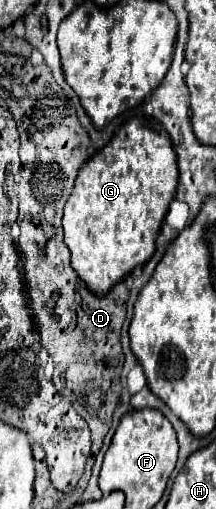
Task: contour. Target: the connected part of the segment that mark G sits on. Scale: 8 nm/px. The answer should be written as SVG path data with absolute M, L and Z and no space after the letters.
M148 117L146 119L130 119L112 139L110 143L92 155L78 171L74 191L64 207L64 243L72 255L72 267L80 275L80 279L94 293L106 293L112 285L122 281L132 273L134 267L144 265L154 253L156 233L164 221L170 201L174 199L178 183L178 167L176 153L172 149L172 141L166 129Z

